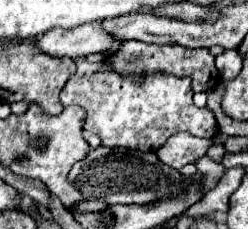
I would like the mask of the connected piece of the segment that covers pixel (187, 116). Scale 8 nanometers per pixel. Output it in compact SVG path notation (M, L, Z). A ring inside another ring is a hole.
M103 65L97 73L87 77L73 77L67 81L61 93L61 103L65 107L83 107L87 117L82 134L99 135L101 143L107 147L127 147L139 151L157 151L165 141L181 131L189 131L193 137L213 139L219 131L213 113L203 107L193 105L193 91L189 77L167 77L153 75L149 79L119 77Z

